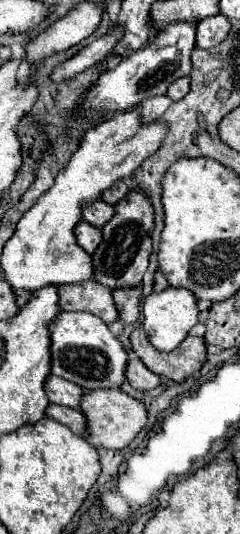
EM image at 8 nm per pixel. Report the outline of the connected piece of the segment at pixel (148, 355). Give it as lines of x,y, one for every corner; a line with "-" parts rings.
138,325
130,335
130,343
150,371
160,377
172,379
174,383
184,383
206,363
206,343
202,337
186,337
180,343
180,349
164,353
150,345
144,329

